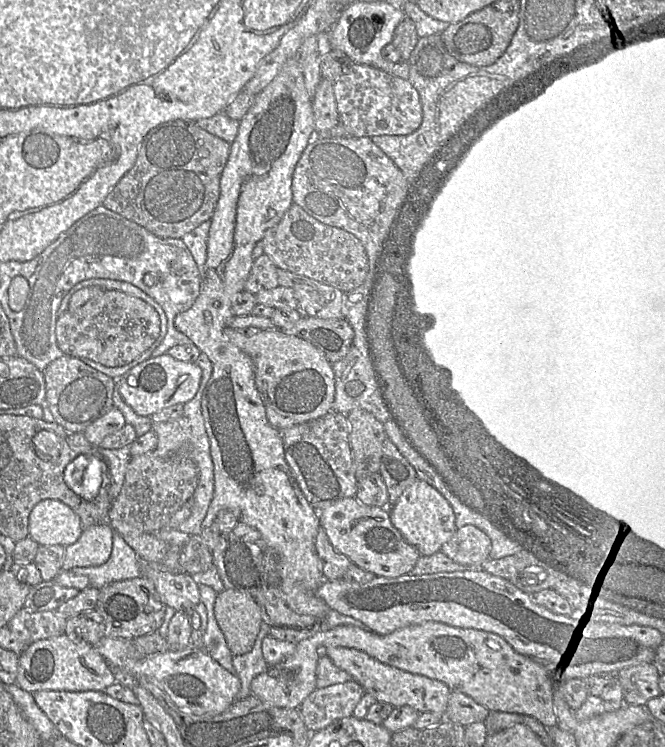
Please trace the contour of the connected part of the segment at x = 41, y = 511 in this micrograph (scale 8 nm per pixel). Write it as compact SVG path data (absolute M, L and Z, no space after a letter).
M42 500L29 516L29 537L40 546L67 547L77 542L83 530L79 516L59 500Z

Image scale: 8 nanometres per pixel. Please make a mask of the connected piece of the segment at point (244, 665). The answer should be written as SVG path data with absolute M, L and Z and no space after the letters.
M262 623L260 632L252 650L243 655L234 655L232 664L234 674L240 679L241 689L237 695L237 700L244 699L251 695L250 685L252 680L261 673L268 670L269 665L265 661L262 653L262 641L269 635L271 626Z

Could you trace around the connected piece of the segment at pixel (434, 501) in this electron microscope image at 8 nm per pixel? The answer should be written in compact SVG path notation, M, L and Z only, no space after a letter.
M420 479L407 487L397 502L388 509L394 527L421 556L440 552L442 545L449 541L457 530L454 511L449 502L434 487Z

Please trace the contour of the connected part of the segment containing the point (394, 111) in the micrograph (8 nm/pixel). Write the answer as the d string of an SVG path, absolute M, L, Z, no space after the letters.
M352 64L334 85L339 123L349 137L408 135L422 121L419 94L405 79L364 64Z

